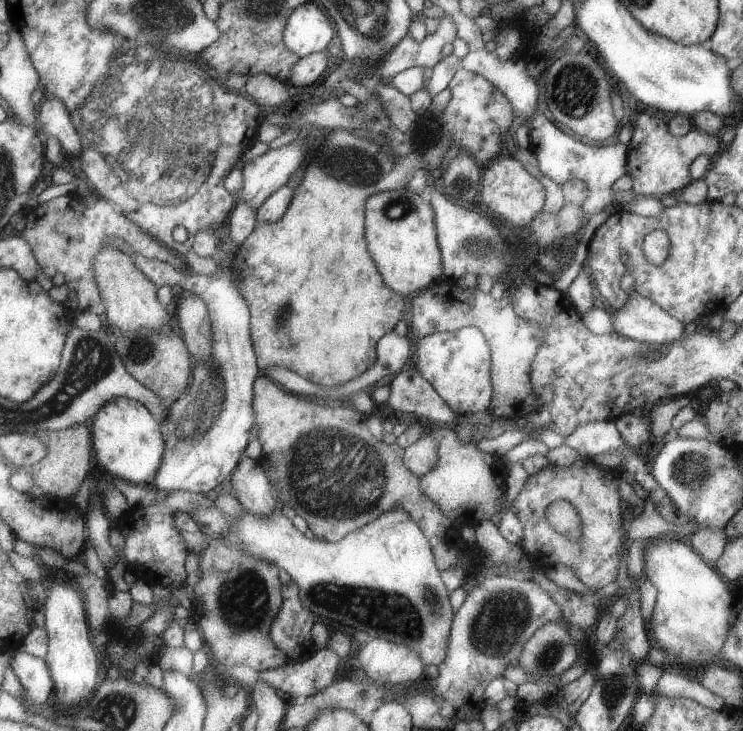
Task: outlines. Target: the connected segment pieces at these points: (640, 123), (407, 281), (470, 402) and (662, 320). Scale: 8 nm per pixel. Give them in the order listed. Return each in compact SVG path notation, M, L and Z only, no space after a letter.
M638 114L635 131L629 142L627 172L633 178L633 190L638 195L663 197L679 193L692 182L690 164L704 154L710 156L720 150L720 136L691 130L684 136L674 136L662 118Z
M408 188L382 191L369 196L365 207L365 234L368 250L372 252L371 255L380 271L380 276L392 290L408 297L414 292L422 292L442 278L443 266L435 227L435 212L427 195L410 191Z
M464 327L422 337L416 345L415 368L458 416L487 410L493 391L491 348L479 328Z
M636 291L619 309L609 311L614 330L625 337L656 344L684 337L684 325L679 320Z

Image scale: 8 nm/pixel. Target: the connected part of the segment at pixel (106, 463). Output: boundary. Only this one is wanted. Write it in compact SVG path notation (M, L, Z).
M118 397L111 400L92 422L98 463L112 476L134 484L153 484L166 452L163 424L142 401Z

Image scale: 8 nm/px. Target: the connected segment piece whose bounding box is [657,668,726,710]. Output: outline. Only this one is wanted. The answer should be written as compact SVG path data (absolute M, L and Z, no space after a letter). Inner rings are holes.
M668 668L657 684L660 694L674 698L691 698L712 710L726 708L725 700L704 688L699 682L682 676L682 668Z

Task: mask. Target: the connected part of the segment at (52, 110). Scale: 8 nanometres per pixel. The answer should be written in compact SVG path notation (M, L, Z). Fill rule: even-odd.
M47 96L45 103L41 107L41 126L41 132L45 136L54 136L60 140L66 156L74 154L74 156L82 158L85 151L84 136L81 129L75 123L68 105L63 100Z

